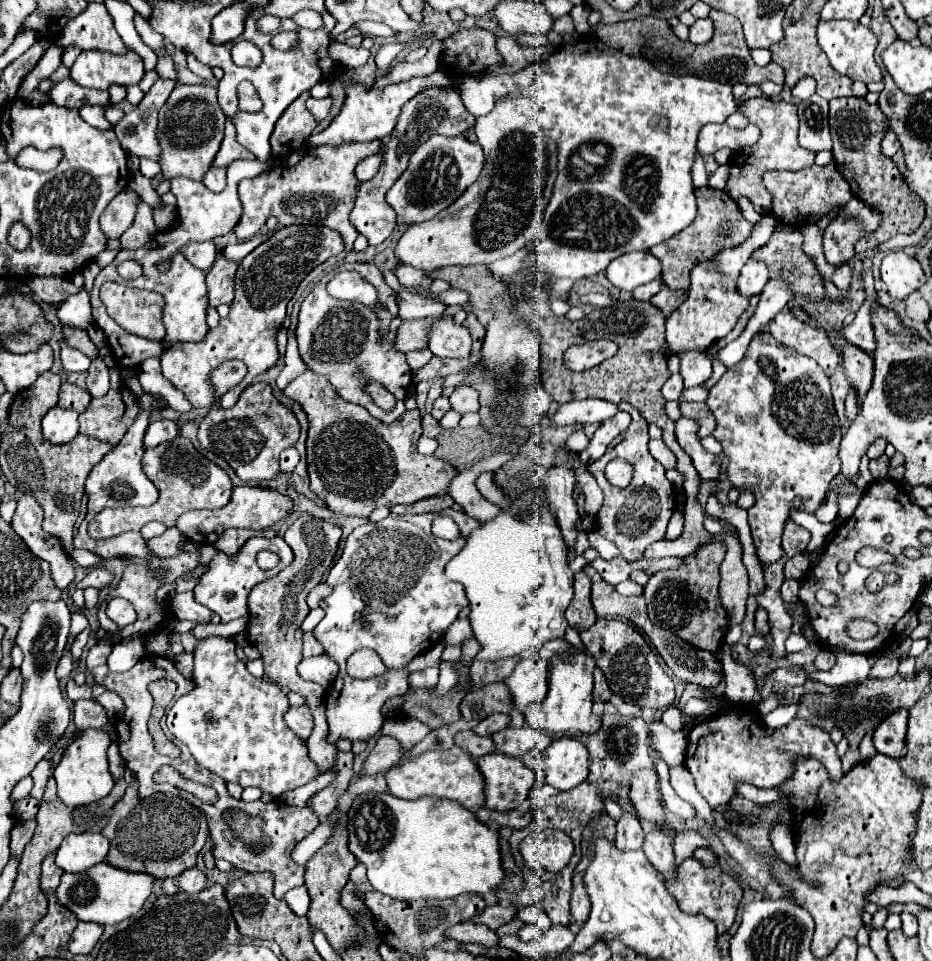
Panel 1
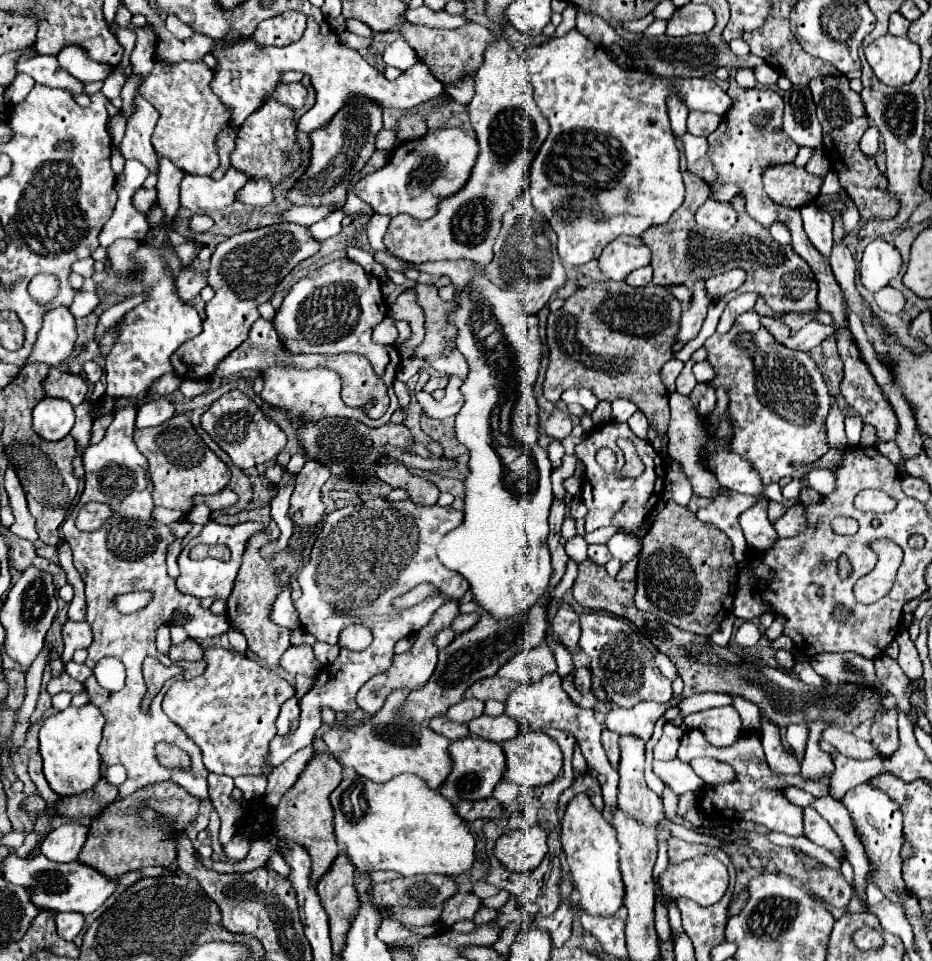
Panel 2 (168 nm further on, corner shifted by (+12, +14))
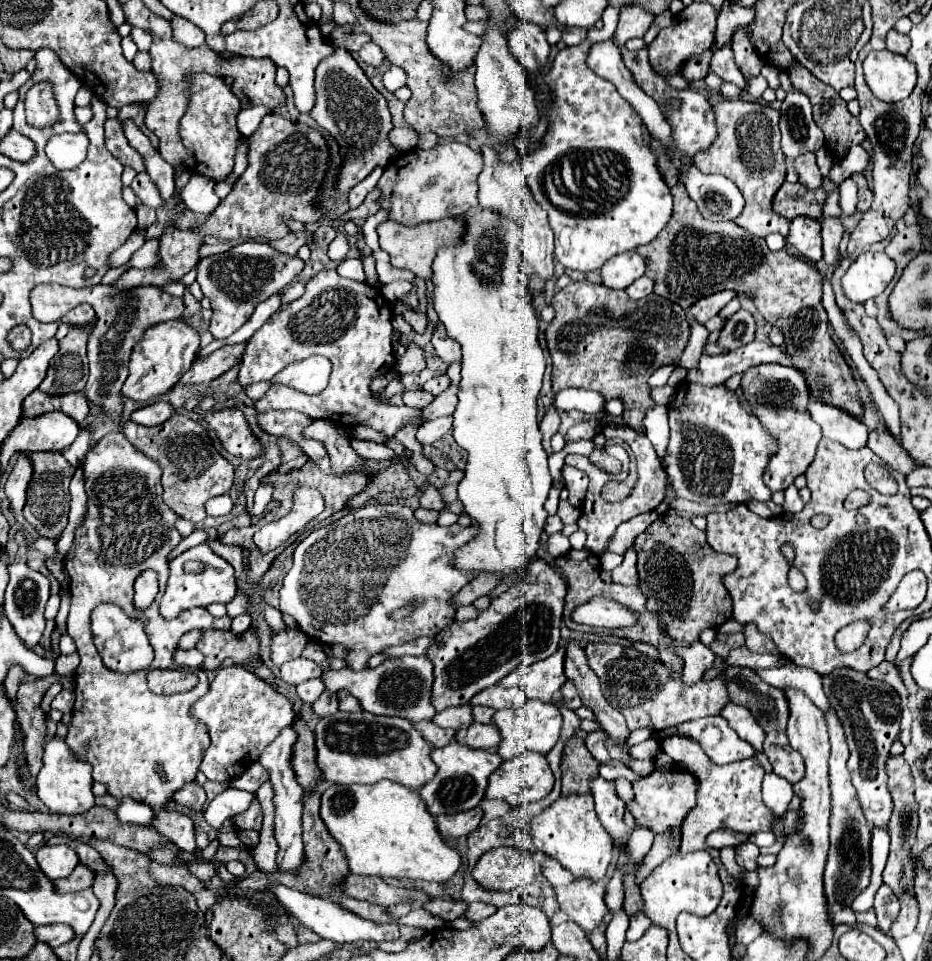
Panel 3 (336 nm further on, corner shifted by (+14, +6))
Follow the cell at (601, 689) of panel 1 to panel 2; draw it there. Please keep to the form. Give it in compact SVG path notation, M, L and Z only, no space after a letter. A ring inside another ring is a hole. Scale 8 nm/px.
M578 667L574 671L574 687L584 695L584 693L590 693L592 689L592 681L590 681L590 671L586 667Z

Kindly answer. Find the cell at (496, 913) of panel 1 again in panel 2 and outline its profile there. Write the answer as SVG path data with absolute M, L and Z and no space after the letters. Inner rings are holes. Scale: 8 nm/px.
M456 893L454 897L450 897L450 899L444 903L440 921L450 927L450 925L456 923L456 921L472 919L480 905L482 905L482 901L480 901L476 895L472 895L472 893Z

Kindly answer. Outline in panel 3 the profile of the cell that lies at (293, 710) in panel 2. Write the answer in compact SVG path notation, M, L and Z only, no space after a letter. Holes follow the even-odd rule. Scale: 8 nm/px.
M292 725L284 727L280 735L262 751L262 757L258 759L266 771L270 773L270 783L274 785L274 803L276 803L276 841L278 841L278 853L276 853L276 863L278 871L286 873L298 873L302 863L304 863L304 843L302 843L302 811L304 811L304 789L296 781L296 773L292 769L292 755L294 755L294 743L298 741L296 731Z

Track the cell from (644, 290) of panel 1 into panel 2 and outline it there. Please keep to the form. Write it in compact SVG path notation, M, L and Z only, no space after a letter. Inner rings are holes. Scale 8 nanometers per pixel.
M640 267L636 271L632 271L628 277L626 277L626 283L632 285L632 287L644 287L652 281L652 267Z

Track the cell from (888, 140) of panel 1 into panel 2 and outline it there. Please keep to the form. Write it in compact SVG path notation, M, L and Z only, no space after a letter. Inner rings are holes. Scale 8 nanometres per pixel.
M870 125L868 133L864 133L862 139L860 139L860 149L862 149L862 153L866 153L868 157L874 157L876 151L878 151L878 137L880 137L878 129L876 129L874 125Z

